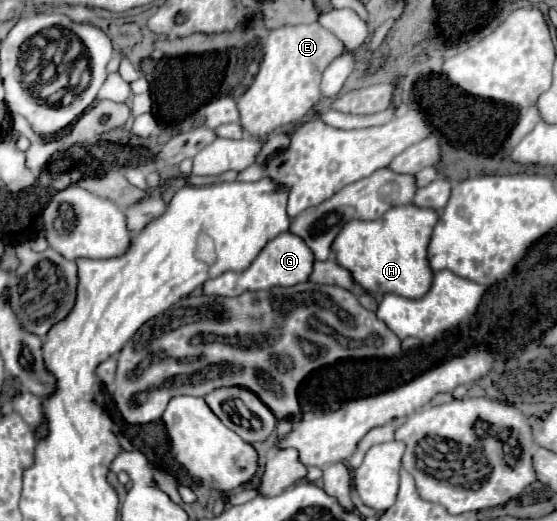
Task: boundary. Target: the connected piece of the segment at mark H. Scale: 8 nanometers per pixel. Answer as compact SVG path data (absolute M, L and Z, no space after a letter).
M416 204L396 206L378 220L352 220L334 240L334 256L340 266L352 272L354 282L366 292L394 292L404 298L422 298L430 286L434 272L428 262L428 242L438 222L438 212L418 208Z

